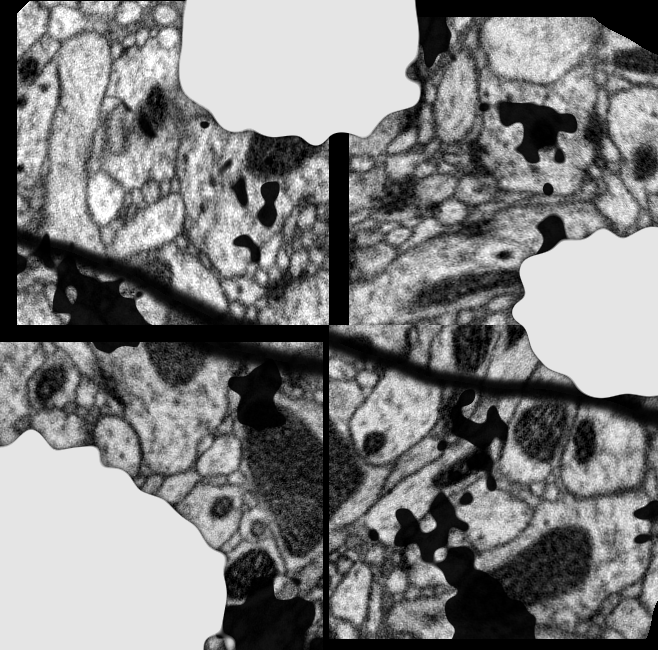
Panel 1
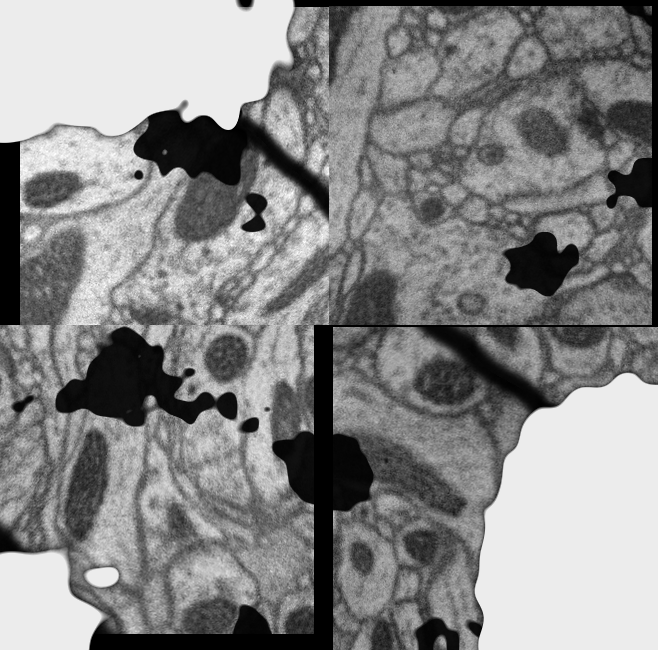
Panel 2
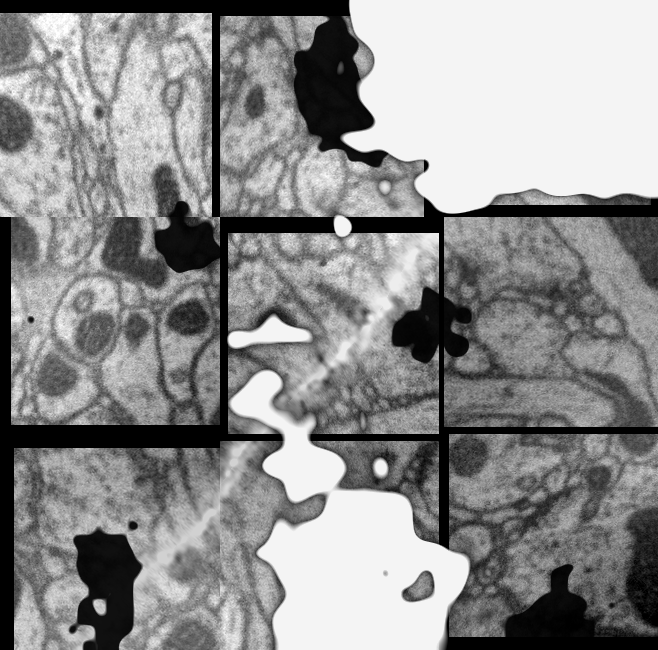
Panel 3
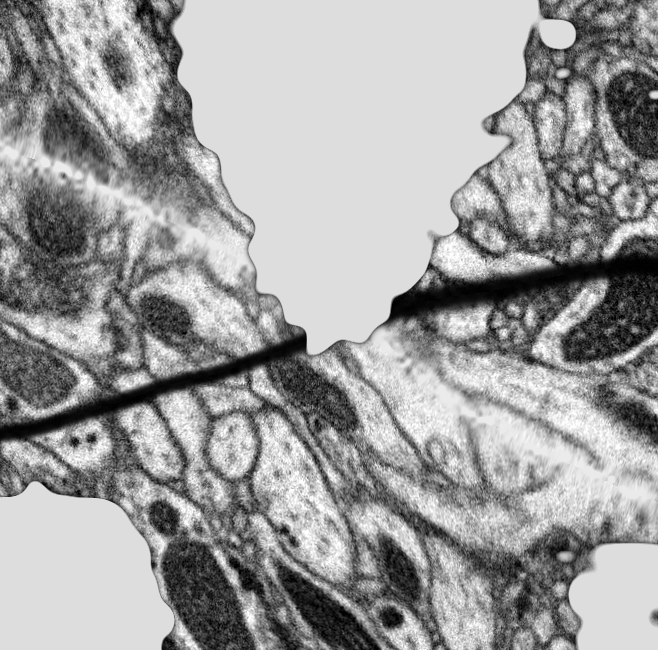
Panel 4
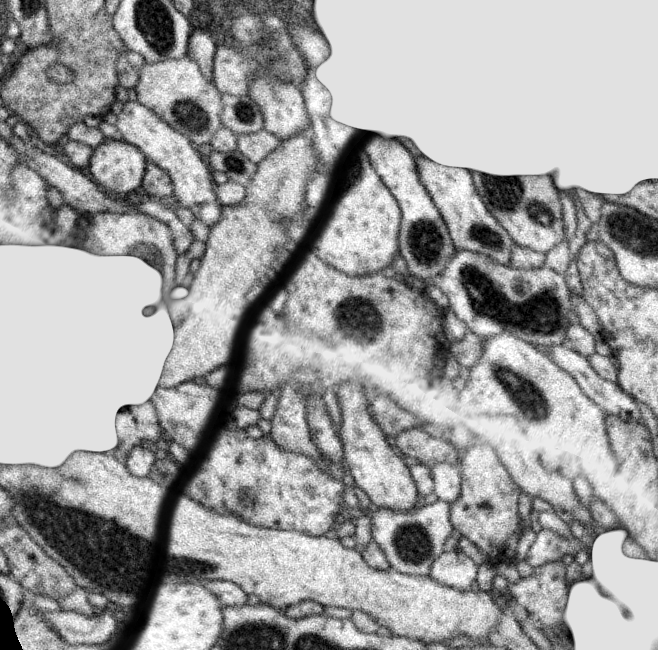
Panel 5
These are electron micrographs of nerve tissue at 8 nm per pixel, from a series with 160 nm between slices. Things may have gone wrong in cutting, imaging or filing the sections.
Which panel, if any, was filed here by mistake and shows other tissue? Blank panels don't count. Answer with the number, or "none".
4

